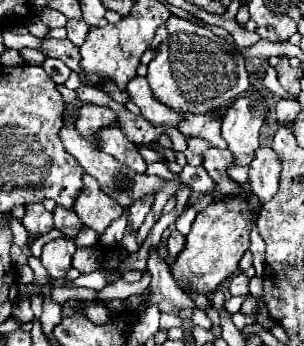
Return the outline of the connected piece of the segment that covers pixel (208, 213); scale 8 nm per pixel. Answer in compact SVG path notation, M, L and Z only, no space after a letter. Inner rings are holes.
M247 192L235 194L235 198L221 196L219 202L213 202L211 206L207 206L207 210L197 214L187 236L187 246L171 266L171 272L177 280L183 280L201 294L209 296L229 274L235 272L239 260L249 248L249 234L255 222L255 214L249 210L247 198Z

